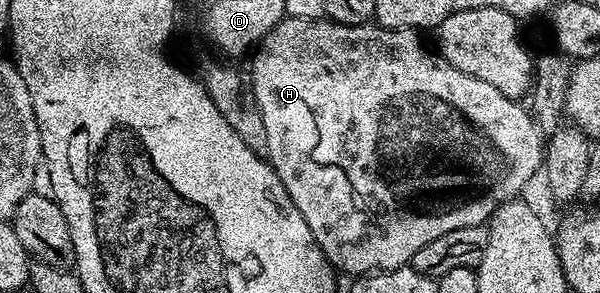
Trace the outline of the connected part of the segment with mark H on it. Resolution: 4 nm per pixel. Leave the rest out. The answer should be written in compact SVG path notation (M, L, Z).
M285 16L283 20L276 21L276 28L270 30L270 34L266 34L266 38L260 41L254 52L256 57L252 60L250 83L252 85L252 93L256 99L256 105L262 114L262 123L266 126L266 142L268 143L266 159L278 174L278 178L282 178L282 186L286 186L288 199L294 202L294 206L298 206L302 218L306 218L306 226L310 226L310 234L314 234L314 238L328 263L332 265L333 269L339 270L344 274L372 274L377 270L405 267L412 261L414 254L418 254L418 250L422 250L422 246L426 246L426 242L434 242L434 238L442 238L442 234L450 234L450 230L462 230L462 226L487 225L492 215L496 213L497 206L506 203L507 200L517 199L523 193L520 191L535 178L536 172L538 176L544 162L546 140L541 135L540 128L533 120L529 109L519 99L503 96L501 92L494 90L494 86L489 86L488 83L480 81L479 78L470 78L470 74L462 74L462 70L450 66L450 62L446 62L443 56L437 54L433 49L432 53L430 49L424 48L423 42L420 41L420 36L421 33L419 31L410 28L381 28L372 22L366 24L338 24L336 21L327 18L323 20L307 20L306 18Z

